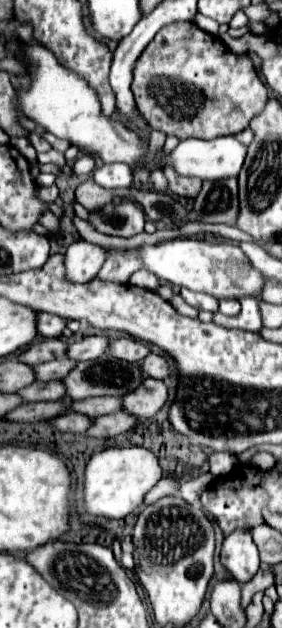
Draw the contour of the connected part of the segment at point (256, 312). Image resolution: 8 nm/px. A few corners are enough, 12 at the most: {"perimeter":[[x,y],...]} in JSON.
{"perimeter":[[240,298],[238,316],[214,314],[224,328],[262,330],[260,300]]}

